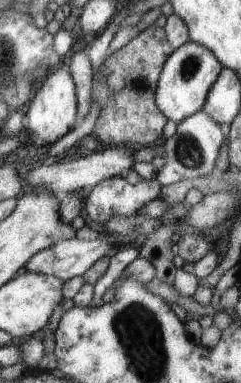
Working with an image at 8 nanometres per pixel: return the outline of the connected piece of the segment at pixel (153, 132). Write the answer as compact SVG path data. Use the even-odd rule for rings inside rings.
M153 24L140 32L137 38L131 39L128 44L106 57L102 65L105 66L105 75L108 75L108 82L113 90L113 100L101 109L92 132L106 146L123 146L136 150L162 138L162 128L168 119L157 105L157 84L165 62L175 50L164 27Z

